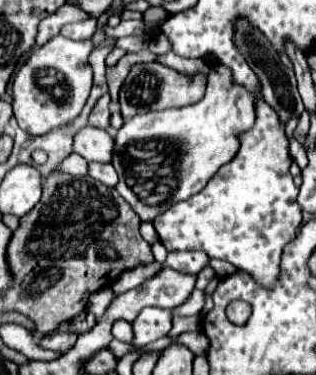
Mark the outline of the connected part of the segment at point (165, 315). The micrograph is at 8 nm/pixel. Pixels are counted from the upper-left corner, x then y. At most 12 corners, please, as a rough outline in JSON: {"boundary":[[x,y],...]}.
{"boundary":[[143,308],[133,346],[145,348],[171,330],[171,312]]}

